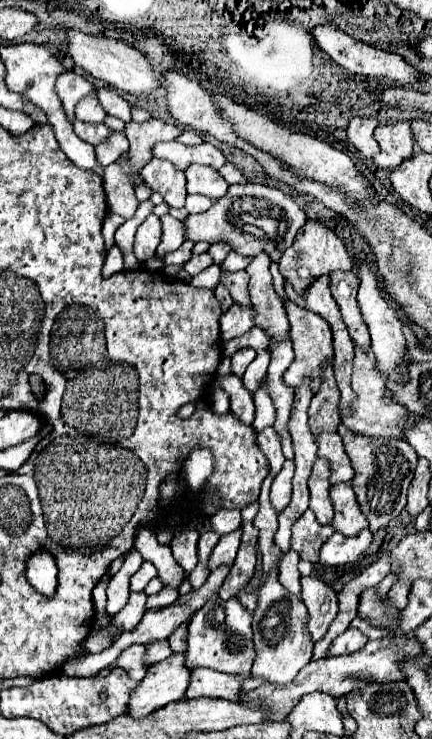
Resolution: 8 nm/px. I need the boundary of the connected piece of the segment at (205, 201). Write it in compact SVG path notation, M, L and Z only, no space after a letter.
M189 195L185 207L187 207L189 213L205 213L211 205L213 205L213 201L211 201L209 197L203 197L203 195Z

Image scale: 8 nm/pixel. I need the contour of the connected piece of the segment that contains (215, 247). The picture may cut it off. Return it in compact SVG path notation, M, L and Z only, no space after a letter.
M213 243L211 247L209 247L209 255L211 255L211 259L213 259L213 263L217 263L217 261L223 261L225 257L227 257L227 253L231 251L231 247L227 245L227 243Z

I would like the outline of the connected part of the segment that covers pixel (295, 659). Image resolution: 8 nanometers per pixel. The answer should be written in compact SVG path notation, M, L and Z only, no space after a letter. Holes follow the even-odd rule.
M271 573L259 591L259 603L253 613L253 641L255 641L255 663L251 669L253 677L265 677L269 683L289 683L295 679L299 669L311 661L313 639L307 631L307 609L299 597L293 597ZM265 629L273 629L271 641L263 637Z

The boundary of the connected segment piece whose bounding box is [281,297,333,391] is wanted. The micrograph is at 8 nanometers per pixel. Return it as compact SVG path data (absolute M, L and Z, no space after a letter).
M281 297L283 301L283 307L287 311L287 317L289 317L289 323L291 323L291 339L293 339L293 351L295 351L295 359L293 363L289 365L289 369L285 371L283 375L283 381L297 389L303 385L305 379L311 379L311 389L319 389L319 381L321 381L321 365L323 361L331 359L333 357L333 349L331 349L331 329L327 325L327 321L323 317L319 317L317 313L313 311L307 311L307 309L301 309L299 305L295 305L293 301L289 301L287 297Z

